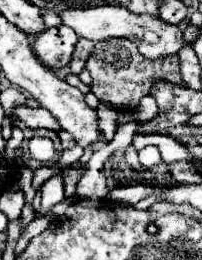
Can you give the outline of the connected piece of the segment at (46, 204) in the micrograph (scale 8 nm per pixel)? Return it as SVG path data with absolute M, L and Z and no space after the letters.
M61 174L51 176L51 178L43 184L43 188L41 188L41 192L43 192L43 200L41 200L41 210L37 210L37 214L47 214L57 202L65 200L65 196L63 196L63 188L65 188L65 184L63 184L63 176L61 176Z

